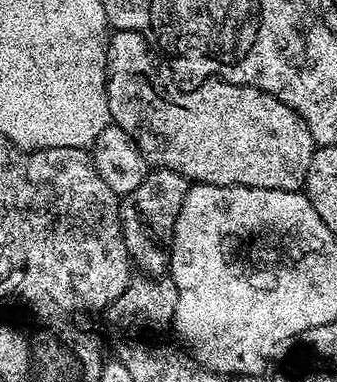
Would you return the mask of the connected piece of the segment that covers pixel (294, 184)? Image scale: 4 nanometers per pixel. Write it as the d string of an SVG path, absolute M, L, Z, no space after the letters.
M117 31L112 36L105 84L110 120L132 137L135 145L139 145L139 153L143 153L150 168L171 169L194 184L284 191L301 191L304 188L315 150L311 129L307 129L303 117L299 117L295 109L275 96L218 78L189 89L193 91L184 91L168 62L154 50L145 36L134 31Z

